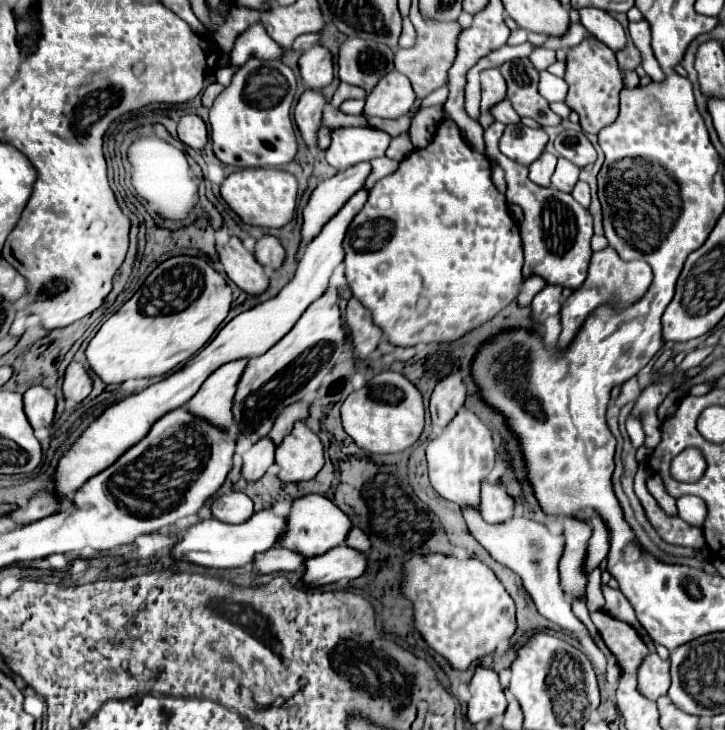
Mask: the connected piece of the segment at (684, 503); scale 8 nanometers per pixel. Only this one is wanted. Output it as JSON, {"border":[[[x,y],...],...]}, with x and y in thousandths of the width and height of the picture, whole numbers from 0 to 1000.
{"border":[[[959,678],[937,681],[934,697],[937,697],[937,708],[942,714],[948,714],[956,722],[970,722],[972,711],[975,711],[975,692],[972,692],[970,684],[964,684]]]}

